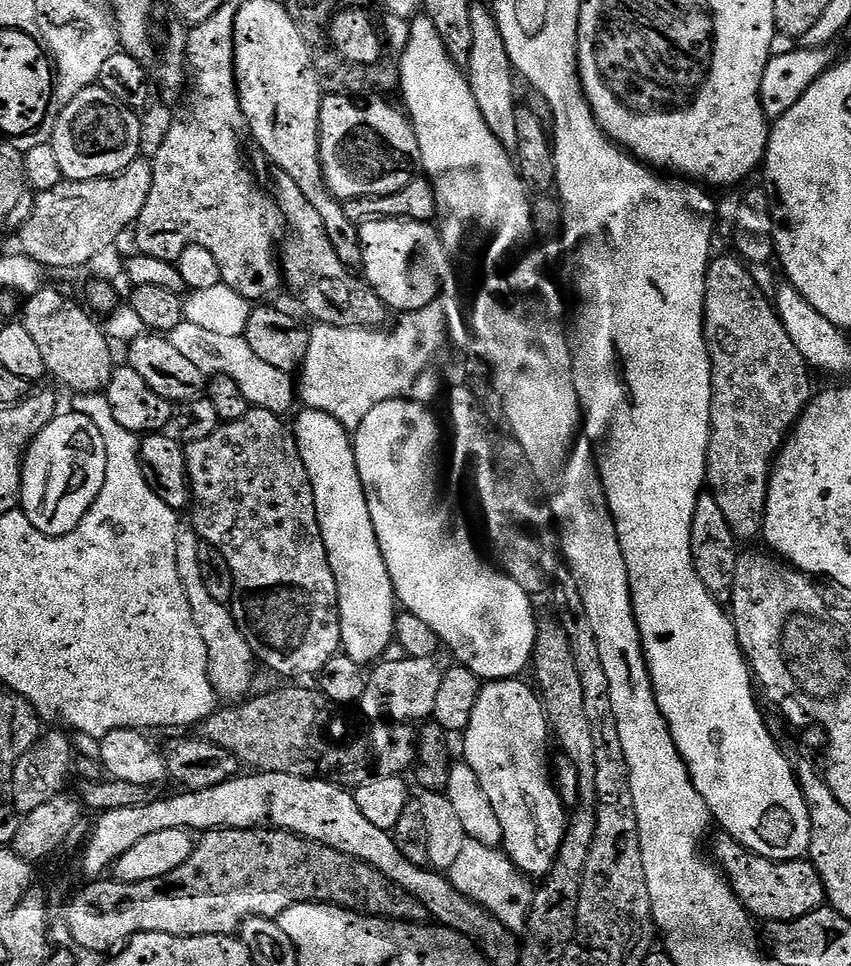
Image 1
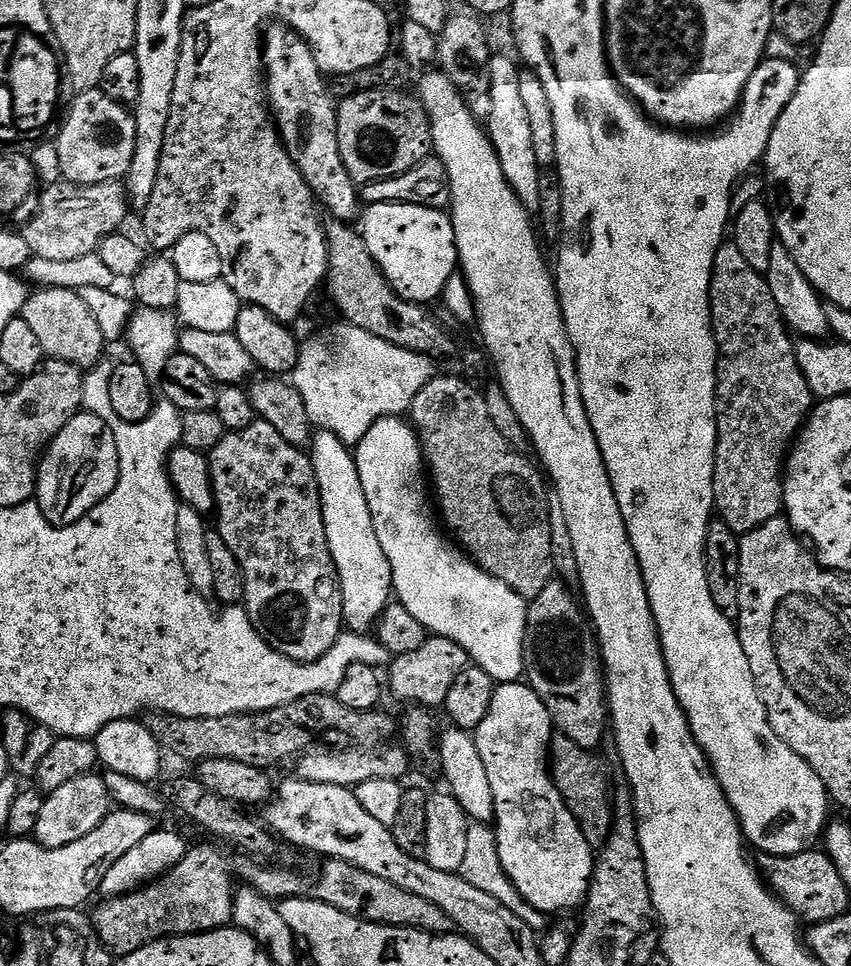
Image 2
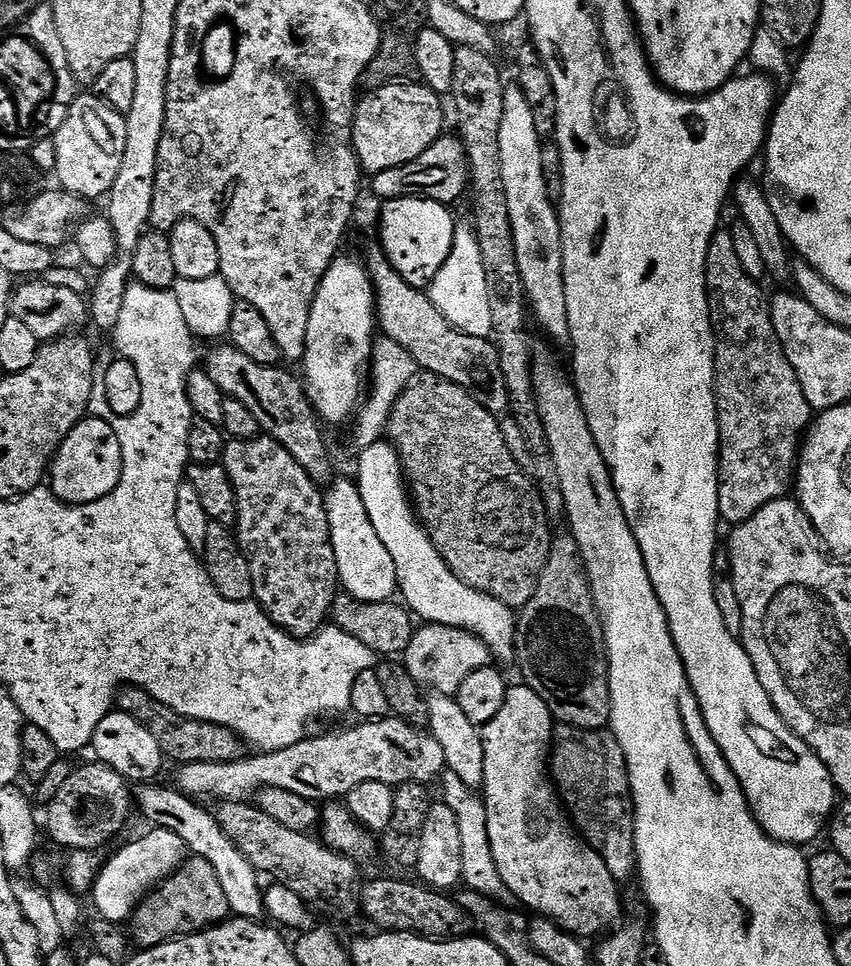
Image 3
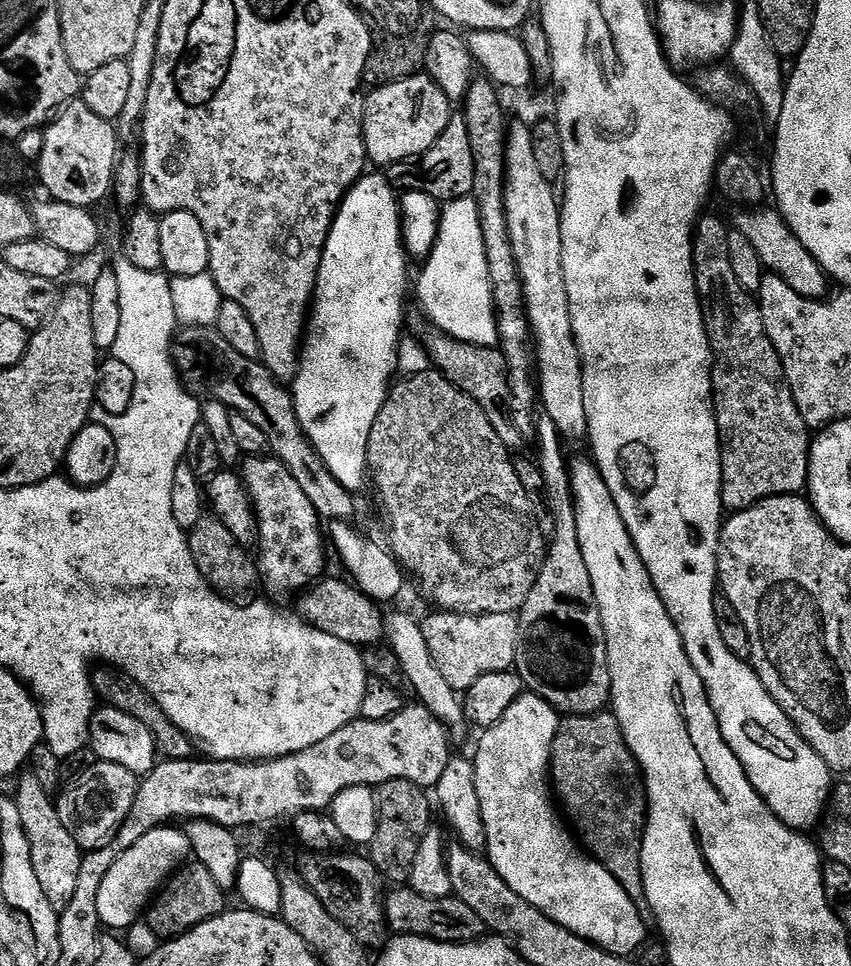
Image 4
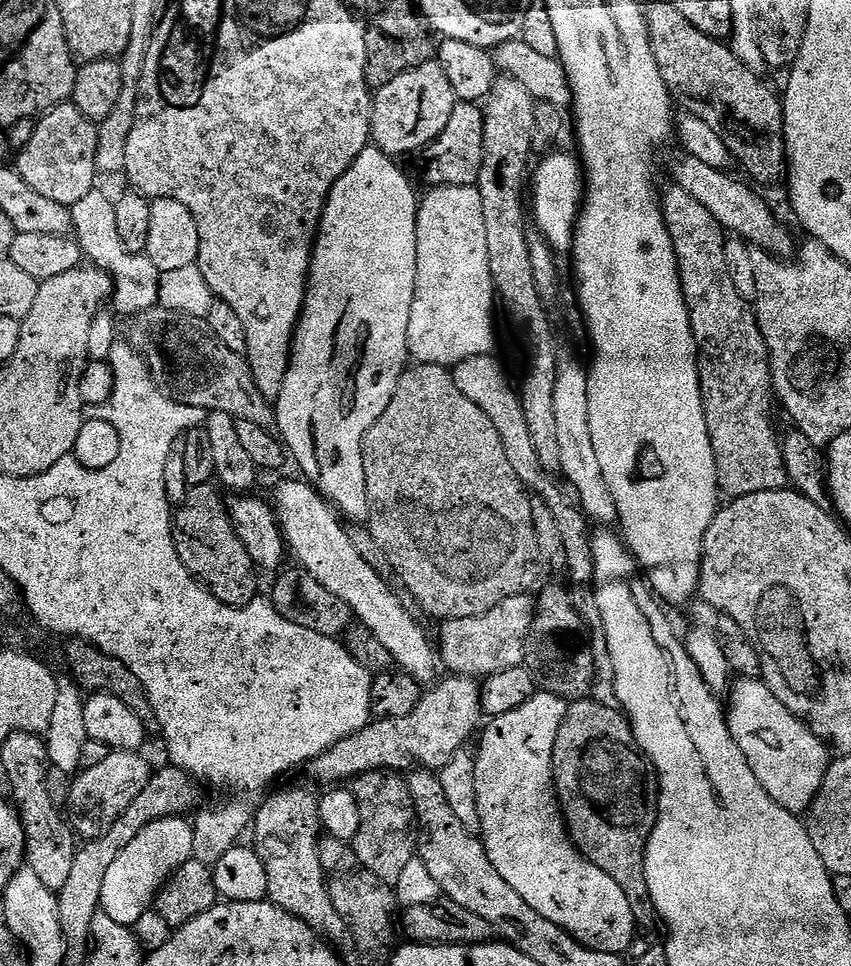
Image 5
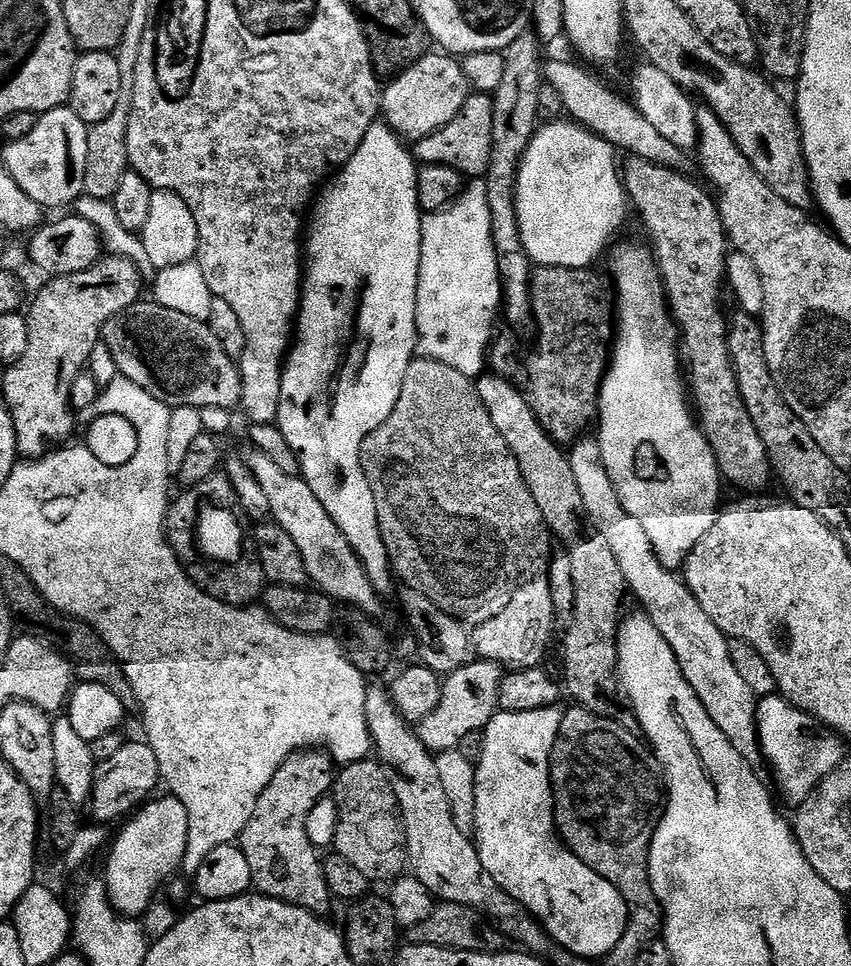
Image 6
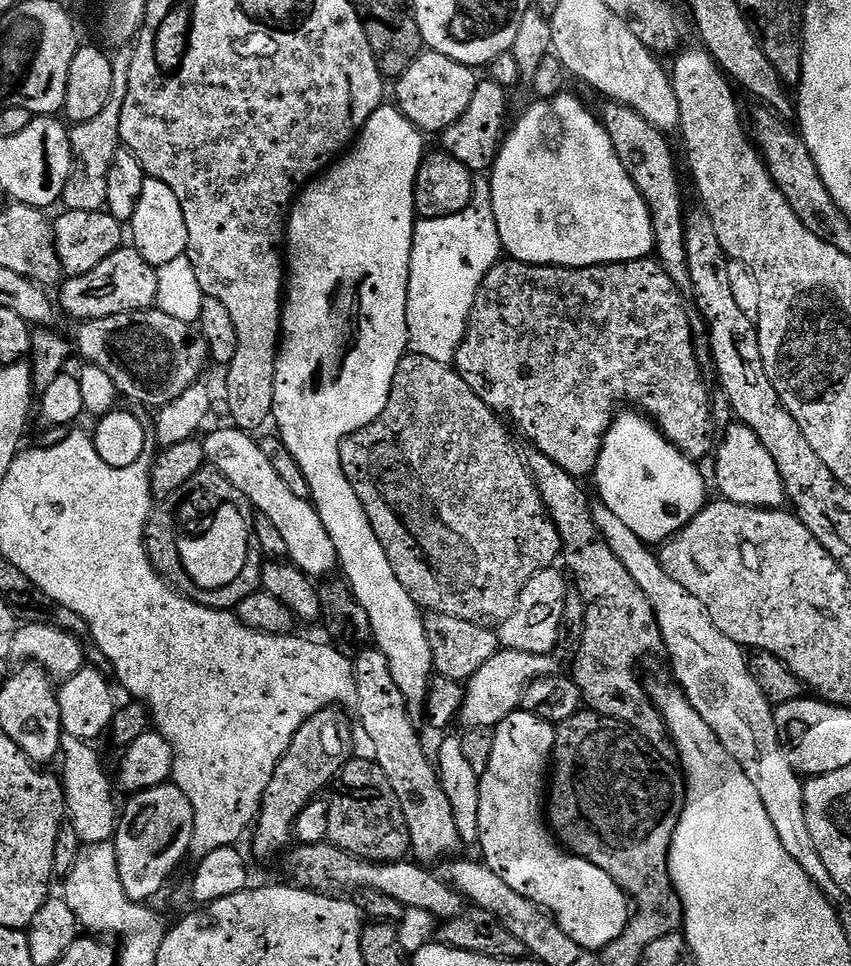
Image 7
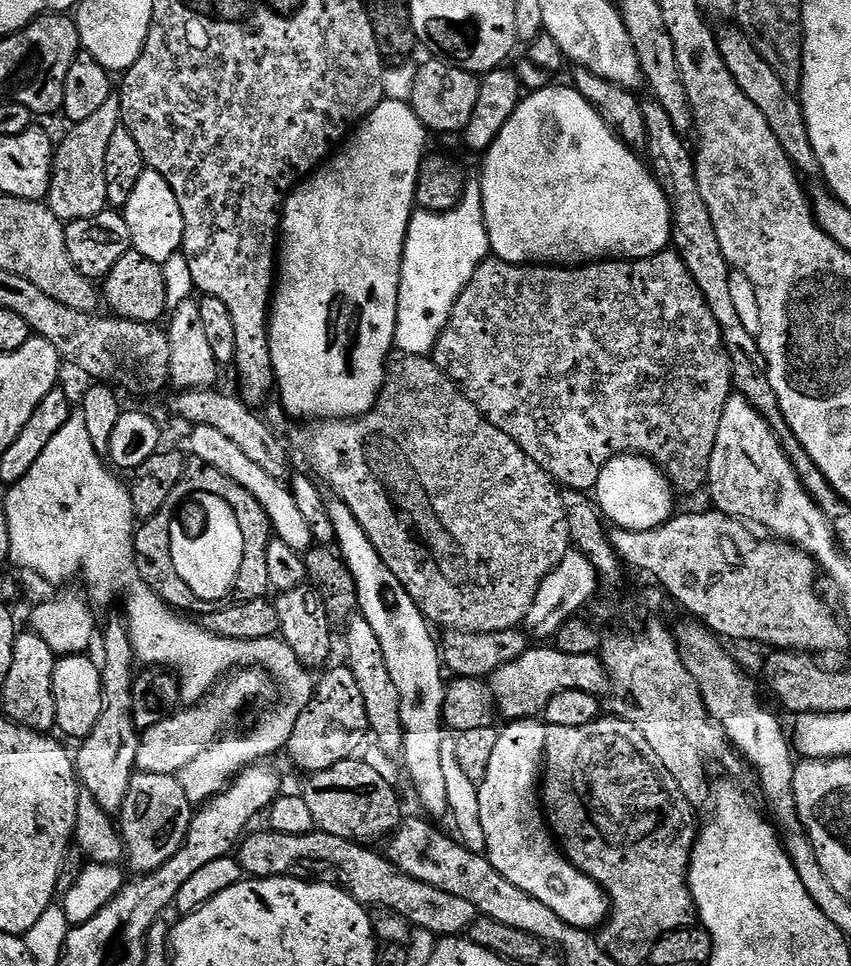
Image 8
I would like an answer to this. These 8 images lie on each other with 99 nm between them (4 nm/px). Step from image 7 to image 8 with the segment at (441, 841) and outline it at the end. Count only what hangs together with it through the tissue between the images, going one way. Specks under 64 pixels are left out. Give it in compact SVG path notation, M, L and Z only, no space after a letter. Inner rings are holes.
M353 614L346 621L348 629L344 632L344 640L348 643L348 660L346 666L354 674L358 682L358 690L362 693L362 702L366 702L366 718L371 735L376 736L380 748L384 752L399 753L404 747L404 731L398 706L398 686L390 678L390 670L386 670L386 654L382 654L382 645L378 642L378 634L370 627L370 622L359 614Z

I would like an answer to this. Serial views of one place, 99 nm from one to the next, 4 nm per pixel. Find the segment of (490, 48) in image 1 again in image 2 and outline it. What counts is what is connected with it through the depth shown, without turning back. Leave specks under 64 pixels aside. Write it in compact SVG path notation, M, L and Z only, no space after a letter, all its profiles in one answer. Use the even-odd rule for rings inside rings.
M493 55L490 62L491 110L486 118L486 131L492 139L498 162L502 162L502 174L506 174L508 185L518 194L520 201L535 209L540 203L542 169L534 158L534 141L530 138L530 121L520 91L521 65L508 56Z

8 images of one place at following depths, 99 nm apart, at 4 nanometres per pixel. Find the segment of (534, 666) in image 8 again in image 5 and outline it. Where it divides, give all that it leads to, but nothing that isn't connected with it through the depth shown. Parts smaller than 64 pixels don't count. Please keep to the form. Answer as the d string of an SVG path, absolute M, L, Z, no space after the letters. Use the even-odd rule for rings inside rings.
M449 675L447 679L429 687L421 695L418 706L414 706L406 718L373 719L368 727L323 752L311 761L313 778L328 784L324 786L336 786L365 776L368 772L404 770L400 768L411 769L413 766L420 770L439 770L447 766L465 747L464 743L472 735L477 735L482 724L481 681L470 676Z

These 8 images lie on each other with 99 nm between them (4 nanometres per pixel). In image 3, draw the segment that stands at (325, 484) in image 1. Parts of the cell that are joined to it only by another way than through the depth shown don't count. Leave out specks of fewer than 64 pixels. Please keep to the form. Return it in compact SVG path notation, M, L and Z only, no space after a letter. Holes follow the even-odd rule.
M333 479L327 485L324 505L343 591L362 602L391 601L398 592L394 558L390 558L386 546L382 546L378 530L374 530L374 522L370 522L370 514L366 514L366 502L362 502L359 488L351 479Z

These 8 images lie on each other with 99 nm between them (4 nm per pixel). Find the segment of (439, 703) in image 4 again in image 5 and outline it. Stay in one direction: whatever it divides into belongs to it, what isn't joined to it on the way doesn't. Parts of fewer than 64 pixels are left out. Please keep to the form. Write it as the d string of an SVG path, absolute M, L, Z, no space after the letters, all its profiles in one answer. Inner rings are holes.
M303 479L284 480L276 488L274 507L280 517L280 527L284 530L287 545L296 551L299 567L309 572L326 590L342 598L350 606L355 619L365 624L390 650L393 665L399 671L412 676L421 686L432 686L437 683L442 672L442 661L435 643L428 641L424 628L411 616L409 609L401 602L396 592L354 550L354 542L350 542L348 528L342 523L331 504Z

